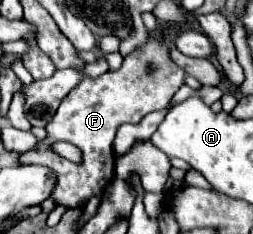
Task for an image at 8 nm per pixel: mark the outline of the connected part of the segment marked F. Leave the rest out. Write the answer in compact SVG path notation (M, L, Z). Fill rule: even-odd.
M167 26L161 34L149 34L145 46L135 50L123 60L123 66L117 72L105 72L99 78L83 76L83 80L61 100L61 106L53 120L47 124L47 140L39 142L33 150L21 156L23 164L41 164L51 168L57 174L57 186L53 196L57 204L67 208L83 206L83 200L89 196L101 194L103 186L113 178L113 138L121 124L137 124L149 112L167 108L173 94L181 88L185 72L169 58L167 40L175 40L181 28ZM149 62L157 66L157 70L149 70ZM57 140L65 140L81 148L83 164L73 164L55 152L51 152L51 144Z

